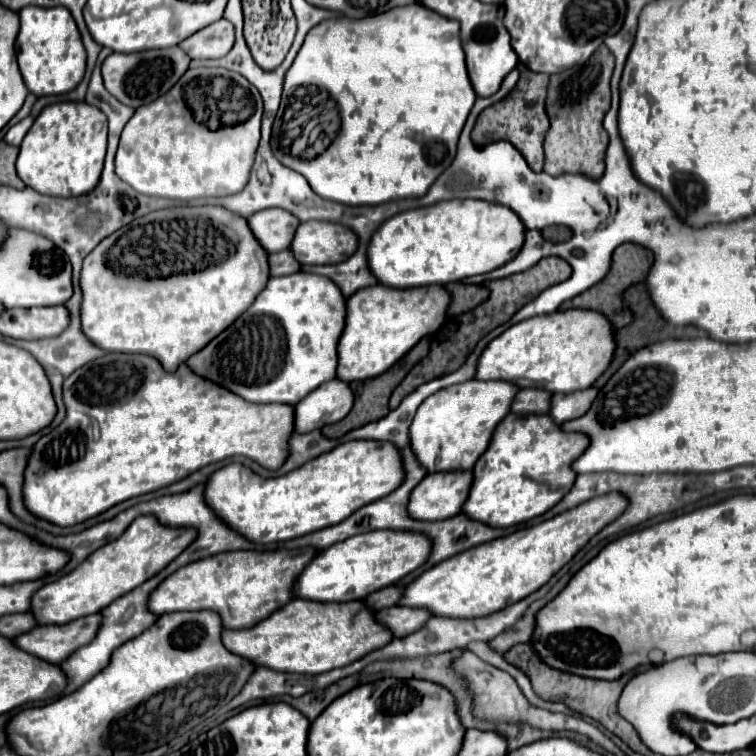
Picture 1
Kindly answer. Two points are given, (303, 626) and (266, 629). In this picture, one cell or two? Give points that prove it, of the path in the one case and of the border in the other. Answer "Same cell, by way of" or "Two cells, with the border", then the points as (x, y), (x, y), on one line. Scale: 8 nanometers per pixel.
Same cell, by way of (285, 627)

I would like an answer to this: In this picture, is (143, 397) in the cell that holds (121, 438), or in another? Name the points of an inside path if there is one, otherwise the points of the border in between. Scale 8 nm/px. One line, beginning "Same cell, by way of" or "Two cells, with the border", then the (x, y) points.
Same cell, by way of (119, 431)

